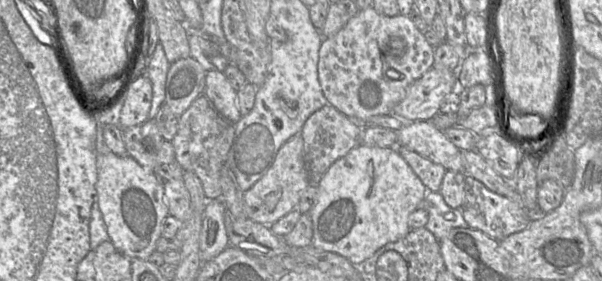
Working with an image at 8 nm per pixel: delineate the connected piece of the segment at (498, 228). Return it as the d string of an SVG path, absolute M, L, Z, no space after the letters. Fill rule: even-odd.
M465 175L464 201L461 211L468 227L480 230L497 241L526 229L531 222L531 215L523 206L489 190L470 175Z

